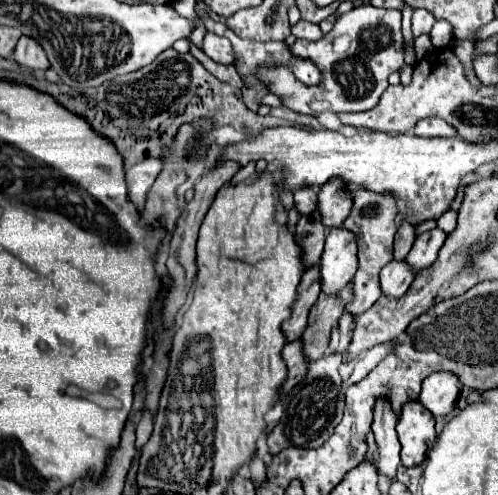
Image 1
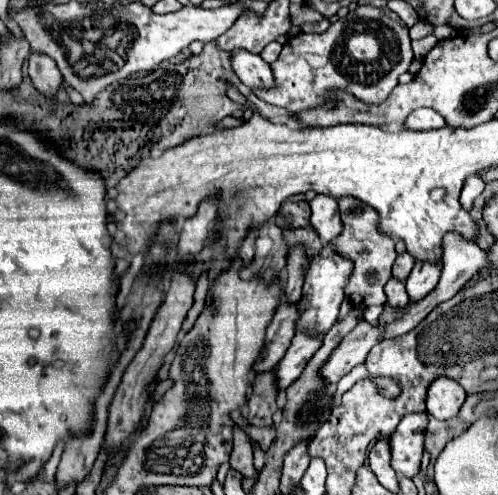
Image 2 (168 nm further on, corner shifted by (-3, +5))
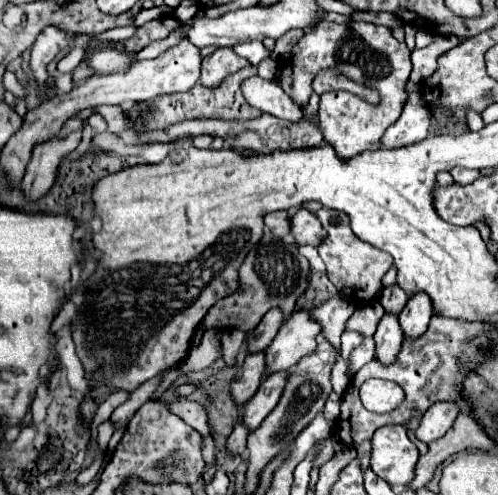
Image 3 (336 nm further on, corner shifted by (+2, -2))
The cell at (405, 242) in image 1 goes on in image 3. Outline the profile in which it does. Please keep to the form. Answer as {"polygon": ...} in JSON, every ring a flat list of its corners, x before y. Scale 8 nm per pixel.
{"polygon":[[390,285,390,287,384,287,382,291,382,297,380,297,380,303,386,311,402,311,402,307,406,305,408,301,408,295,406,291,402,291,402,287,398,285]]}

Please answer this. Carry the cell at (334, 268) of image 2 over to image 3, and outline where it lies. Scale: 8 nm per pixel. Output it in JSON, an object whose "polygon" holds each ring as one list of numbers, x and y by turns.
{"polygon":[[296,309,284,321,278,335,266,349,266,375,290,369,294,363,298,363,298,359,310,355,320,333,322,327,310,317,310,309]]}

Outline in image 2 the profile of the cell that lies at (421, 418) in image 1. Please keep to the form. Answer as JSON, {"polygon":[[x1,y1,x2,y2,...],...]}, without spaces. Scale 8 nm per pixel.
{"polygon":[[427,412,407,414,397,424,395,432,389,436,391,466,395,472,399,472,407,478,415,478,421,470,427,418,429,418]]}

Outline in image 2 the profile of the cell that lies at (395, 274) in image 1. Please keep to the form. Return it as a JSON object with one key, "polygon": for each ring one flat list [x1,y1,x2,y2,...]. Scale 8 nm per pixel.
{"polygon":[[391,278,385,286,385,294,387,294,387,304,391,308,405,308,409,304,409,296,405,292,405,284]]}

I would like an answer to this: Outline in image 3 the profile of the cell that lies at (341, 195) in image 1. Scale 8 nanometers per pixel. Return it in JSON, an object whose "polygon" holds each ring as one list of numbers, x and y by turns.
{"polygon":[[298,209,292,215,292,235,300,245,314,245,318,247,326,239,326,231,320,223,320,219,308,211,308,209]]}

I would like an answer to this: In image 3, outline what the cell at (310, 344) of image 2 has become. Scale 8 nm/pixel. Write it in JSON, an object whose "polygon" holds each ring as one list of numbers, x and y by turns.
{"polygon":[[286,371,272,373,262,381,258,393,244,405,244,423,250,431,256,429,278,405,278,399,282,397,282,391,286,387,286,379,288,379]]}

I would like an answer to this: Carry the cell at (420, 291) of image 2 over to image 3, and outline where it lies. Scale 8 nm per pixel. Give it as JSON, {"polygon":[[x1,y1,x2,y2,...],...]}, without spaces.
{"polygon":[[418,291,418,295,410,295,406,307,400,313,402,331,406,337,418,337,426,331,428,321,432,317,432,301,426,291]]}

